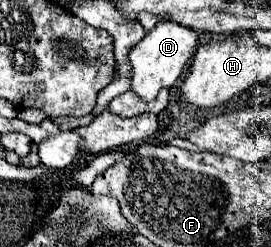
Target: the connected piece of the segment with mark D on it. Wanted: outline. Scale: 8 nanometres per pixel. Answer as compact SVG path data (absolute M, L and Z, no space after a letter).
M168 21L156 23L156 27L150 33L146 33L146 37L140 43L136 43L128 53L128 61L132 67L130 91L134 91L140 97L140 101L156 99L162 87L172 87L174 81L180 77L184 65L194 55L196 45L198 35L190 27L182 27L178 23Z

